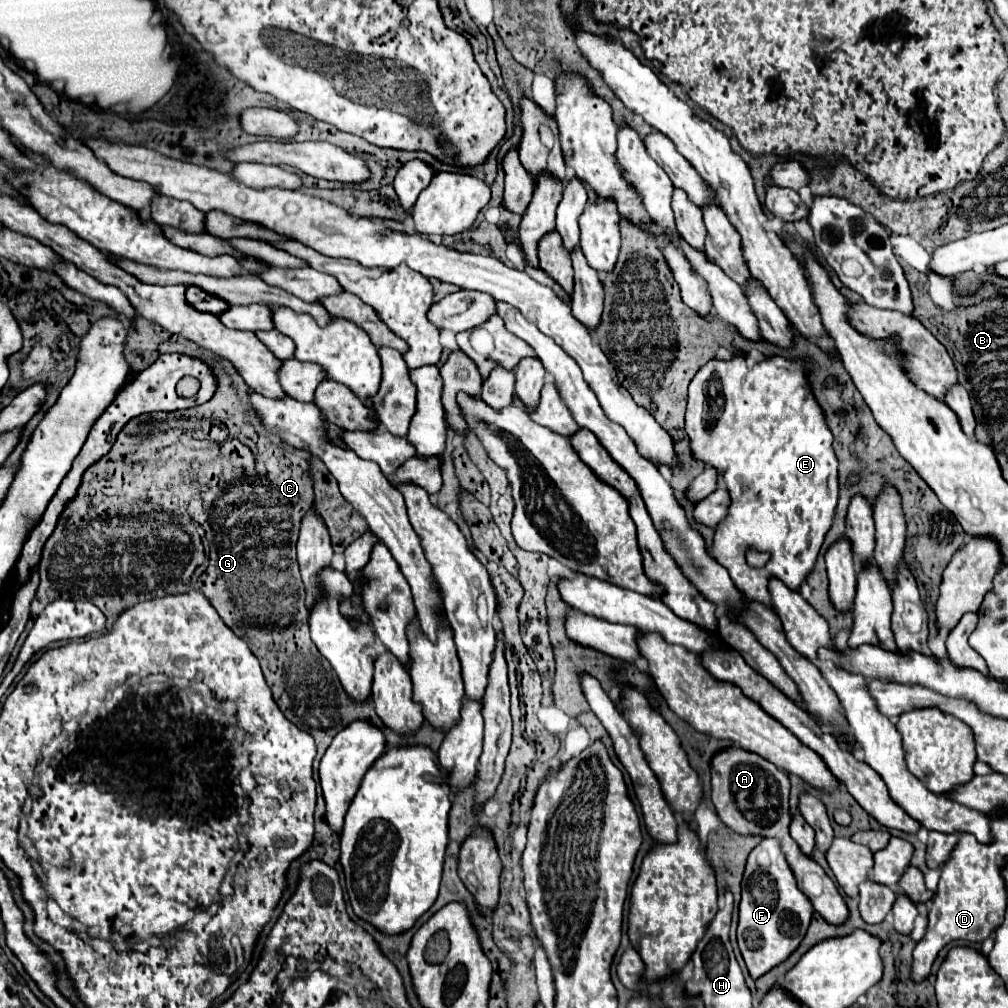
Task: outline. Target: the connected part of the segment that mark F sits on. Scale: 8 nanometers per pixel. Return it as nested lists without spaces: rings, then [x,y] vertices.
[[[762,838],[762,842],[750,852],[746,860],[738,922],[738,946],[754,980],[782,964],[800,946],[810,926],[812,914],[814,908],[808,896],[804,896],[796,886],[796,878],[778,840]]]

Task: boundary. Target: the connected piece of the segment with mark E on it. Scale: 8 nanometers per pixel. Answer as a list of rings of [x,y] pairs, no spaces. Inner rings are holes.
[[[736,352],[736,358],[728,360],[728,362],[708,362],[706,366],[700,368],[700,372],[694,376],[694,380],[690,382],[688,388],[688,410],[686,410],[686,434],[690,438],[690,452],[696,460],[716,468],[718,472],[718,486],[724,486],[730,494],[730,506],[728,506],[728,514],[724,516],[724,520],[720,522],[720,526],[716,526],[714,532],[714,540],[712,540],[712,548],[710,554],[712,558],[716,558],[716,562],[720,562],[728,572],[730,578],[734,582],[734,586],[744,594],[744,598],[748,602],[760,602],[768,608],[772,608],[772,600],[770,600],[770,592],[768,592],[768,582],[770,578],[778,578],[782,580],[790,590],[800,590],[800,586],[806,582],[806,578],[810,576],[810,572],[814,570],[818,552],[824,544],[824,538],[832,526],[834,520],[834,508],[838,502],[838,462],[832,450],[832,432],[828,430],[826,422],[824,422],[824,414],[818,406],[818,402],[812,396],[812,390],[806,382],[804,376],[804,362],[794,362],[794,360],[786,360],[782,356],[774,356],[770,360],[764,360],[760,364],[756,364],[752,370],[748,370],[746,366],[746,358],[744,354]],[[748,548],[758,550],[758,552],[770,552],[772,558],[764,568],[750,568],[746,564],[746,552]]]

